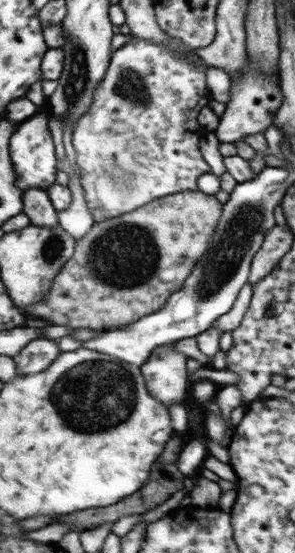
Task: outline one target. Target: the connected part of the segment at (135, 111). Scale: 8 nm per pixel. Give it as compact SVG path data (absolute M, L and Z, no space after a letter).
M130 37L110 58L103 81L93 91L92 107L73 130L85 202L95 223L133 212L179 191L197 191L199 175L211 171L199 151L203 127L197 123L197 115L207 105L207 87L203 71L195 67L197 54L175 55L163 43Z

